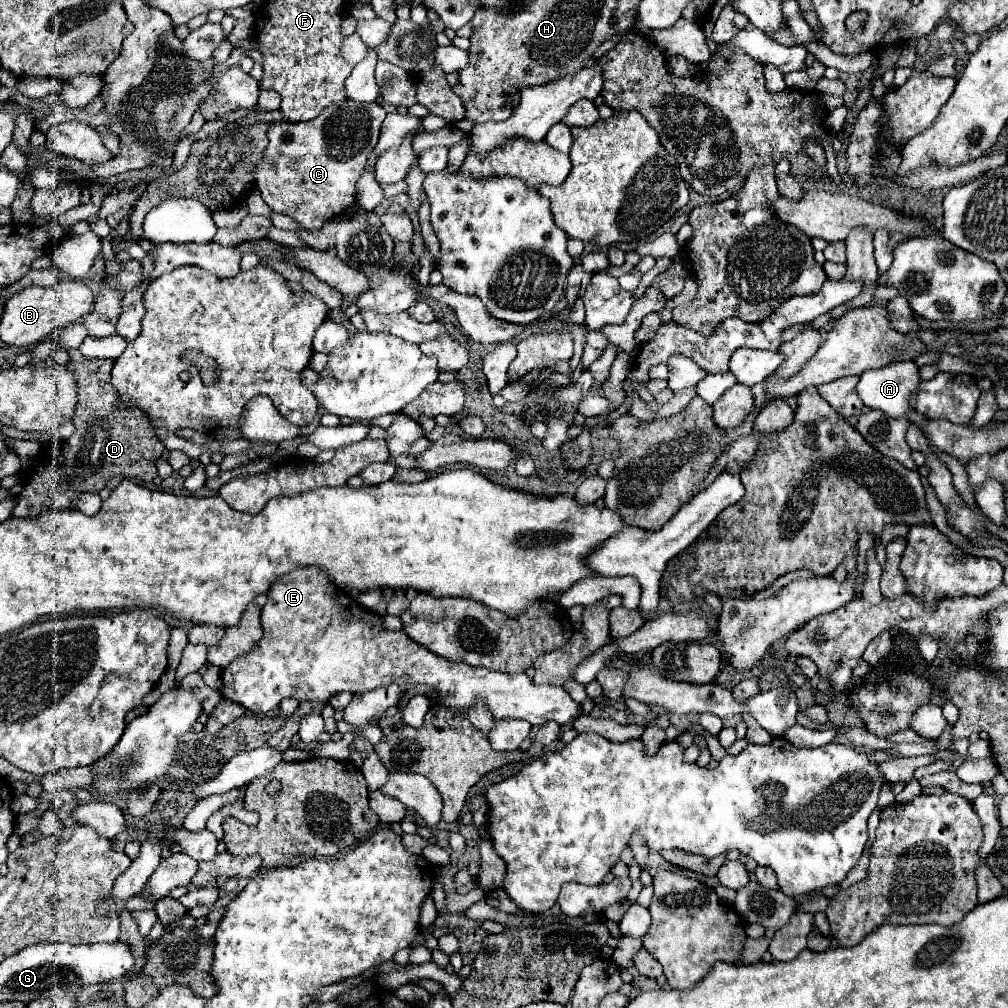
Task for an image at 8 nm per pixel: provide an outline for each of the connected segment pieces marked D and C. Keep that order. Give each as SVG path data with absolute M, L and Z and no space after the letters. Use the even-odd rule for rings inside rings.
M69 350L69 354L71 358L67 362L67 368L75 374L75 386L77 386L77 408L73 416L75 432L63 444L59 452L53 452L53 456L45 452L37 458L23 492L17 496L17 506L13 508L11 518L37 518L39 514L47 510L73 510L79 494L83 492L97 494L101 488L107 486L107 482L113 476L127 474L127 478L135 478L143 482L153 482L153 478L157 476L155 460L161 458L165 446L159 440L155 440L155 432L151 432L151 426L147 424L145 416L139 416L139 412L123 412L115 408L117 390L111 384L111 370L115 362L99 360L99 358L85 358L79 350Z
M343 100L327 106L315 120L271 124L263 160L251 170L265 204L273 212L295 220L303 230L319 232L325 222L351 208L355 200L355 184L363 174L369 152L377 144L383 120L385 110L381 104Z

